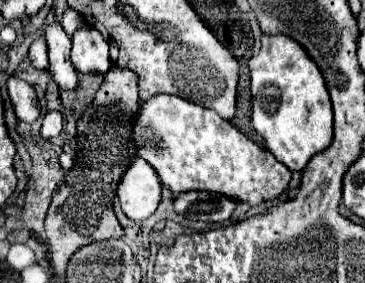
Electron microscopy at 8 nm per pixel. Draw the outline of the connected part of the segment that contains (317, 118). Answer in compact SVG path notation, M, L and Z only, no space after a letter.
M263 34L263 46L257 56L249 60L251 70L251 94L253 94L253 116L251 124L257 130L259 136L263 136L267 150L289 170L301 172L309 158L323 152L333 142L333 108L329 100L329 92L323 80L323 74L319 72L315 60L307 54L303 46L299 46L291 36L275 34L267 36Z

